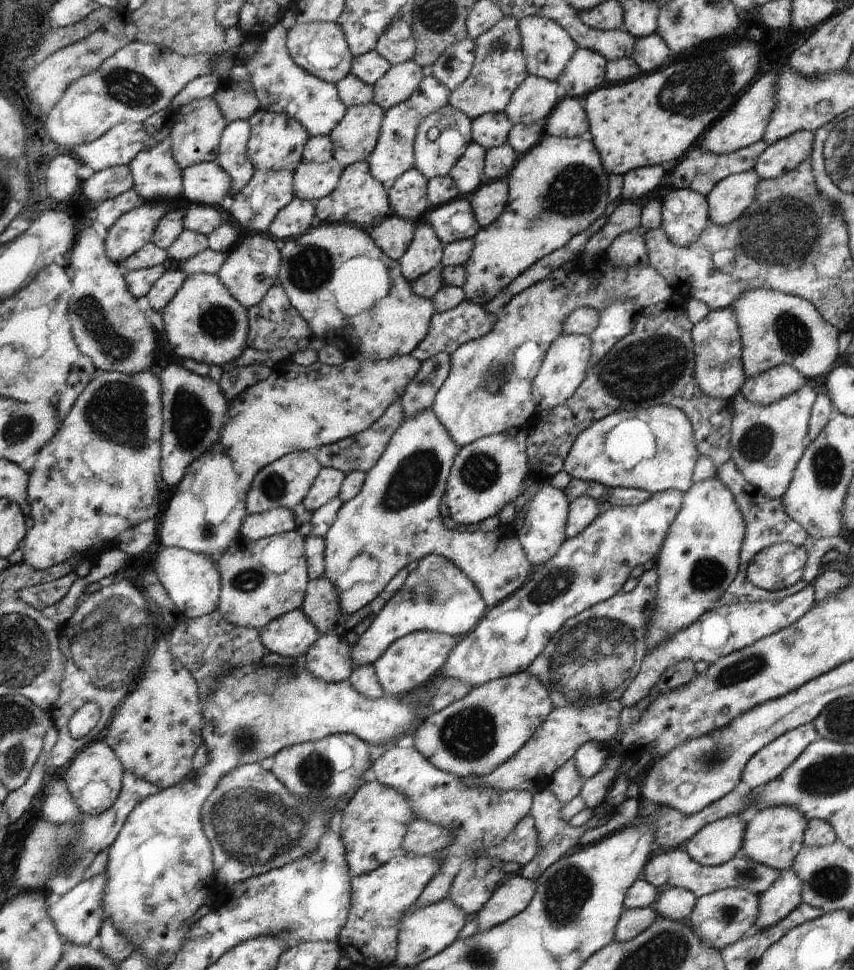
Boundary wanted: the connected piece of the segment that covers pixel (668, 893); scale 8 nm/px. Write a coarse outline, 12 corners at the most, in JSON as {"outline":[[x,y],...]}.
{"outline":[[670,887],[652,908],[670,921],[686,922],[696,905],[690,890]]}

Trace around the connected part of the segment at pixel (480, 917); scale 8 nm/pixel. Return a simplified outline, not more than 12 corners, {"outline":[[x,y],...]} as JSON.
{"outline":[[510,876],[474,916],[485,932],[519,916],[537,890]]}

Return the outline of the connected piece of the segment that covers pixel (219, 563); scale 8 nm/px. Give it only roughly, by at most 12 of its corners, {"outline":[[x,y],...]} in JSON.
{"outline":[[239,538],[215,561],[217,612],[260,631],[301,609],[309,575],[300,552],[284,574],[258,566],[258,544]]}

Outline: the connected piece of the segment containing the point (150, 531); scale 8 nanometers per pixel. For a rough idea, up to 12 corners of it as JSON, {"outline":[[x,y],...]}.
{"outline":[[159,518],[122,532],[115,547],[136,559],[154,542]]}

